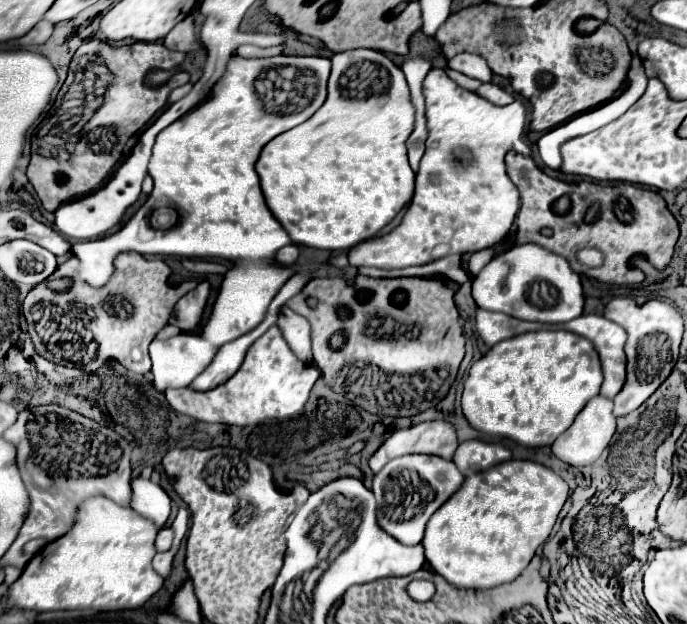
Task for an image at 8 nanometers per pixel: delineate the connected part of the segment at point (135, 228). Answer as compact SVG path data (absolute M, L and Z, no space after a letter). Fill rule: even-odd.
M233 56L227 64L227 72L211 90L211 96L187 112L183 118L167 126L155 140L153 156L149 162L149 176L155 182L155 188L147 202L137 210L137 214L115 234L73 244L71 252L81 260L79 276L91 286L99 288L107 284L113 274L113 260L119 252L135 250L139 254L169 254L169 256L190 256L199 258L218 258L237 262L223 278L213 312L207 324L201 328L201 334L179 333L168 340L153 340L149 346L151 362L153 362L153 386L163 392L165 388L185 388L189 386L215 358L217 350L249 330L253 330L267 312L271 298L279 292L279 288L291 278L291 270L281 270L275 264L277 248L291 244L289 234L279 224L279 220L271 214L265 204L259 176L255 172L255 162L259 158L261 148L273 140L275 136L299 126L309 120L327 100L327 78L329 78L329 58L319 56L275 56L275 58L241 58ZM271 88L275 88L275 112L271 112ZM159 206L177 208L181 220L177 226L169 230L155 230L149 224L151 210Z

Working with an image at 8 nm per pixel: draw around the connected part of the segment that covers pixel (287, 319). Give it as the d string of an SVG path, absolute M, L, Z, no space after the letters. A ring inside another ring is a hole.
M285 306L283 312L279 314L277 326L281 328L281 332L283 332L287 344L291 346L291 350L295 352L295 356L305 364L313 364L311 340L309 340L309 322Z

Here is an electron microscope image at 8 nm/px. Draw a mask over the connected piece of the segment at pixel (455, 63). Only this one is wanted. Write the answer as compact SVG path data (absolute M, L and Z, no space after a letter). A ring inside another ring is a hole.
M457 54L455 58L449 60L449 68L459 70L471 78L477 78L481 82L489 82L491 80L491 68L487 66L487 62L479 56L479 54Z

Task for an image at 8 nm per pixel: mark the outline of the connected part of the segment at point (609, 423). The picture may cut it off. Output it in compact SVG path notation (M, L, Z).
M595 396L595 398L591 398L591 400L585 404L585 408L577 414L575 422L571 424L571 428L567 428L567 432L563 432L563 436L559 436L559 438L555 440L555 444L551 446L551 450L553 450L553 454L555 454L559 460L563 460L563 462L567 462L567 464L571 464L571 466L577 466L577 468L579 468L579 466L589 466L589 464L593 464L593 462L601 456L601 452L609 446L613 434L615 434L613 400L609 400L609 398L605 398L605 396Z

